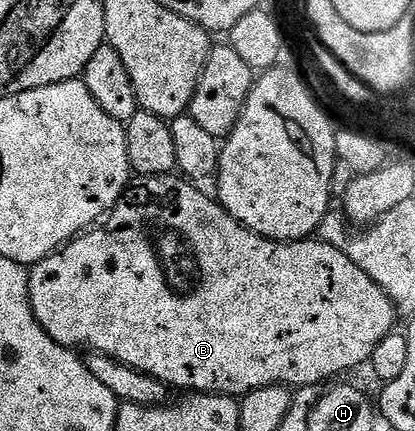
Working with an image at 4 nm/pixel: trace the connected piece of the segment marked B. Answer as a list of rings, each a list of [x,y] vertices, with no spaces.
[[[175,174],[137,178],[99,226],[76,236],[72,242],[64,244],[59,251],[47,255],[41,263],[31,268],[28,277],[30,305],[34,309],[38,325],[42,325],[49,337],[62,347],[89,347],[89,352],[108,355],[125,367],[133,367],[143,375],[162,381],[169,388],[181,387],[181,392],[205,395],[243,397],[263,387],[316,387],[320,383],[332,381],[327,379],[332,379],[335,375],[344,375],[363,363],[365,366],[371,360],[374,349],[378,349],[378,341],[393,334],[395,327],[392,326],[398,320],[398,312],[392,304],[392,298],[374,281],[370,281],[370,277],[366,277],[366,273],[358,269],[354,261],[350,261],[344,248],[325,243],[319,237],[299,239],[296,243],[263,239],[258,233],[243,227],[234,217],[230,217],[228,210],[211,194],[203,195],[196,187],[199,186],[195,182]]]

